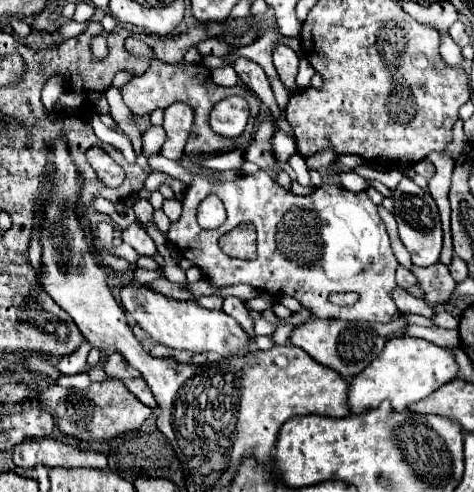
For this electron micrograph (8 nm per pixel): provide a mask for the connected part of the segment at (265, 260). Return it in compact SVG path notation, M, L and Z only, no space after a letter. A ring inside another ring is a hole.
M183 159L181 165L185 169L193 169L193 181L183 199L183 215L177 223L171 223L167 239L171 245L179 247L183 257L193 261L203 275L223 287L235 283L247 283L257 291L265 291L269 295L291 295L301 301L313 315L321 319L345 319L345 321L373 321L373 323L389 323L391 317L397 313L397 305L391 299L391 291L395 289L395 269L397 259L391 251L389 237L385 225L377 213L377 205L367 197L365 191L351 193L339 185L321 185L313 189L311 195L299 197L287 189L283 189L267 171L257 171L253 175L237 175L233 181L215 181L209 175L209 169ZM207 195L217 195L219 199L229 199L229 217L217 229L201 229L197 223L197 207ZM243 221L251 221L257 227L257 259L255 261L241 261L227 257L221 253L217 239L227 233L229 229L237 227ZM333 291L355 291L359 293L359 301L351 307L339 307L329 303L329 293Z

